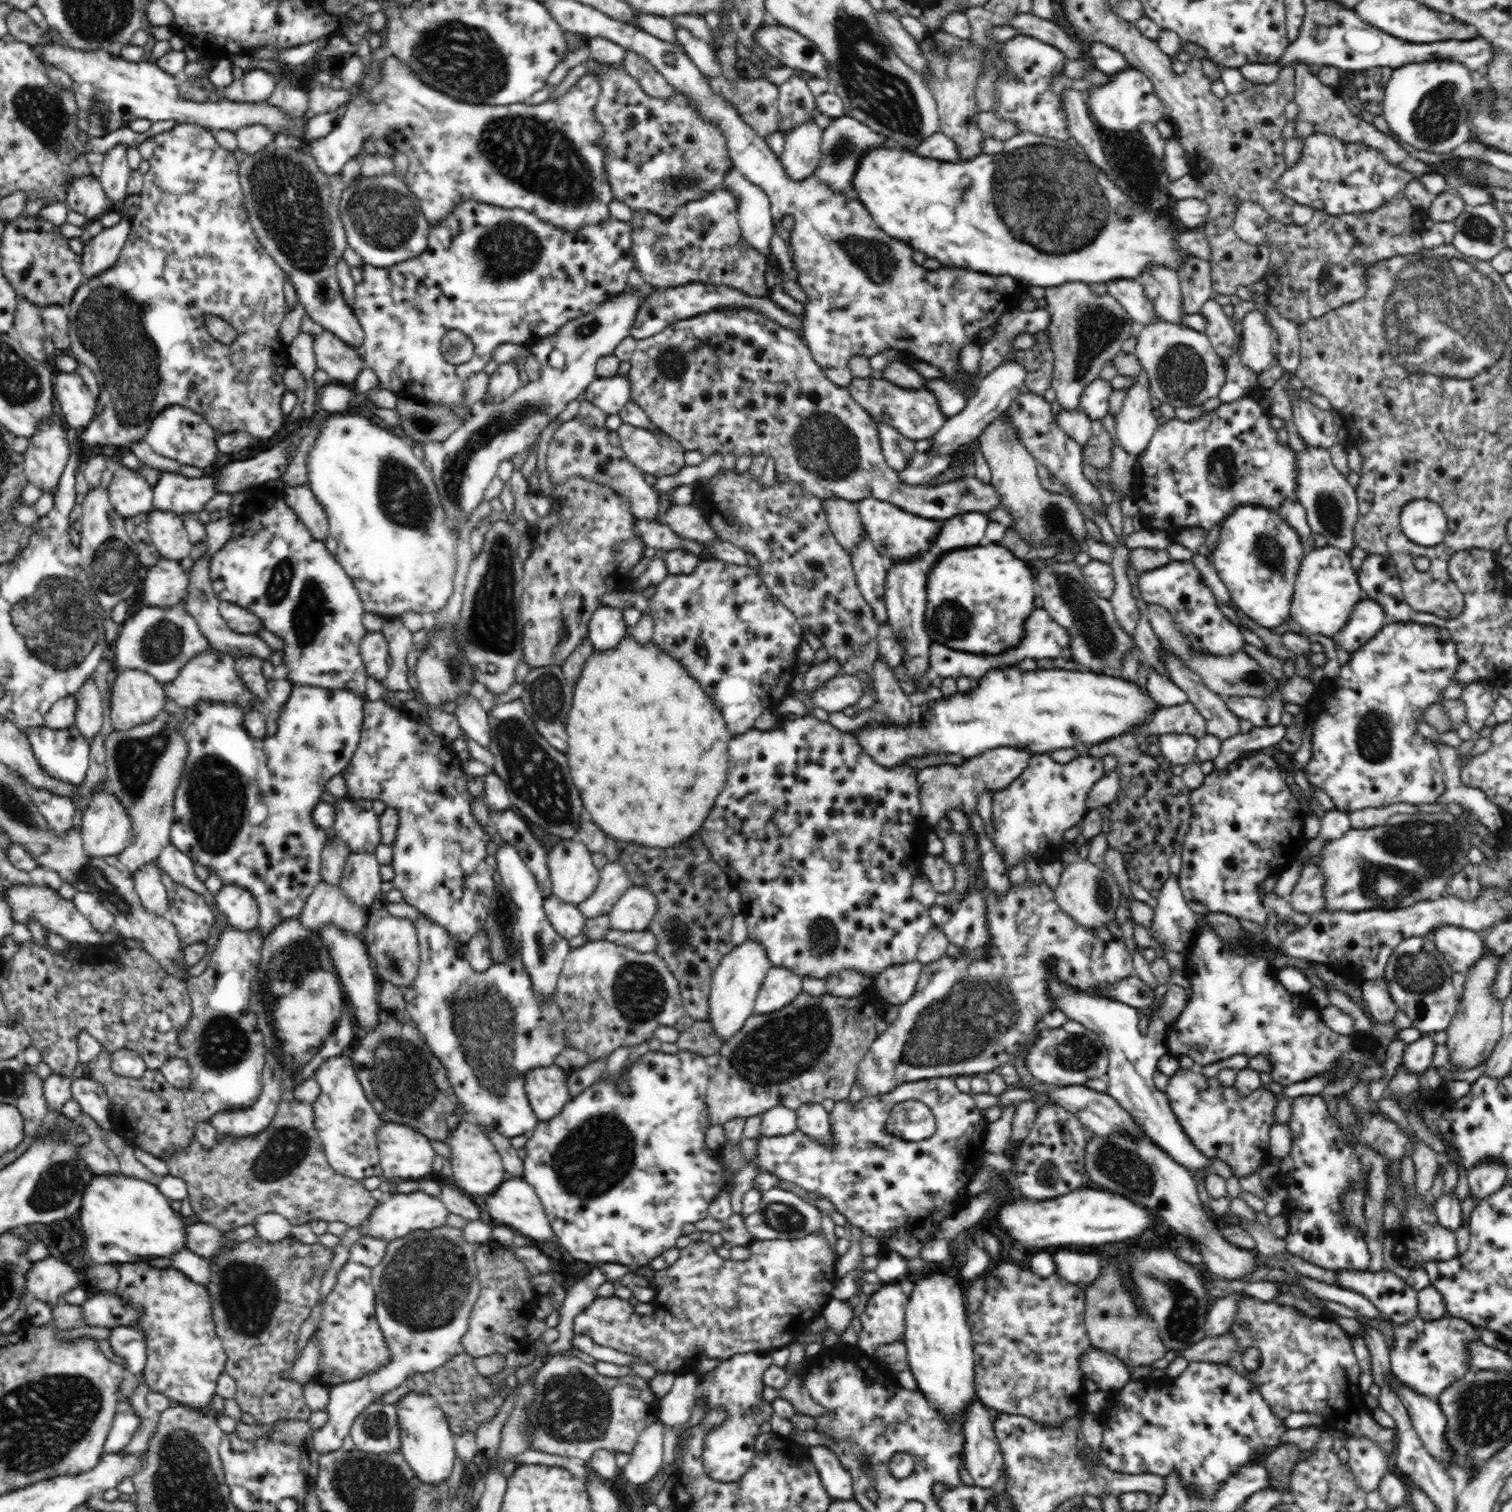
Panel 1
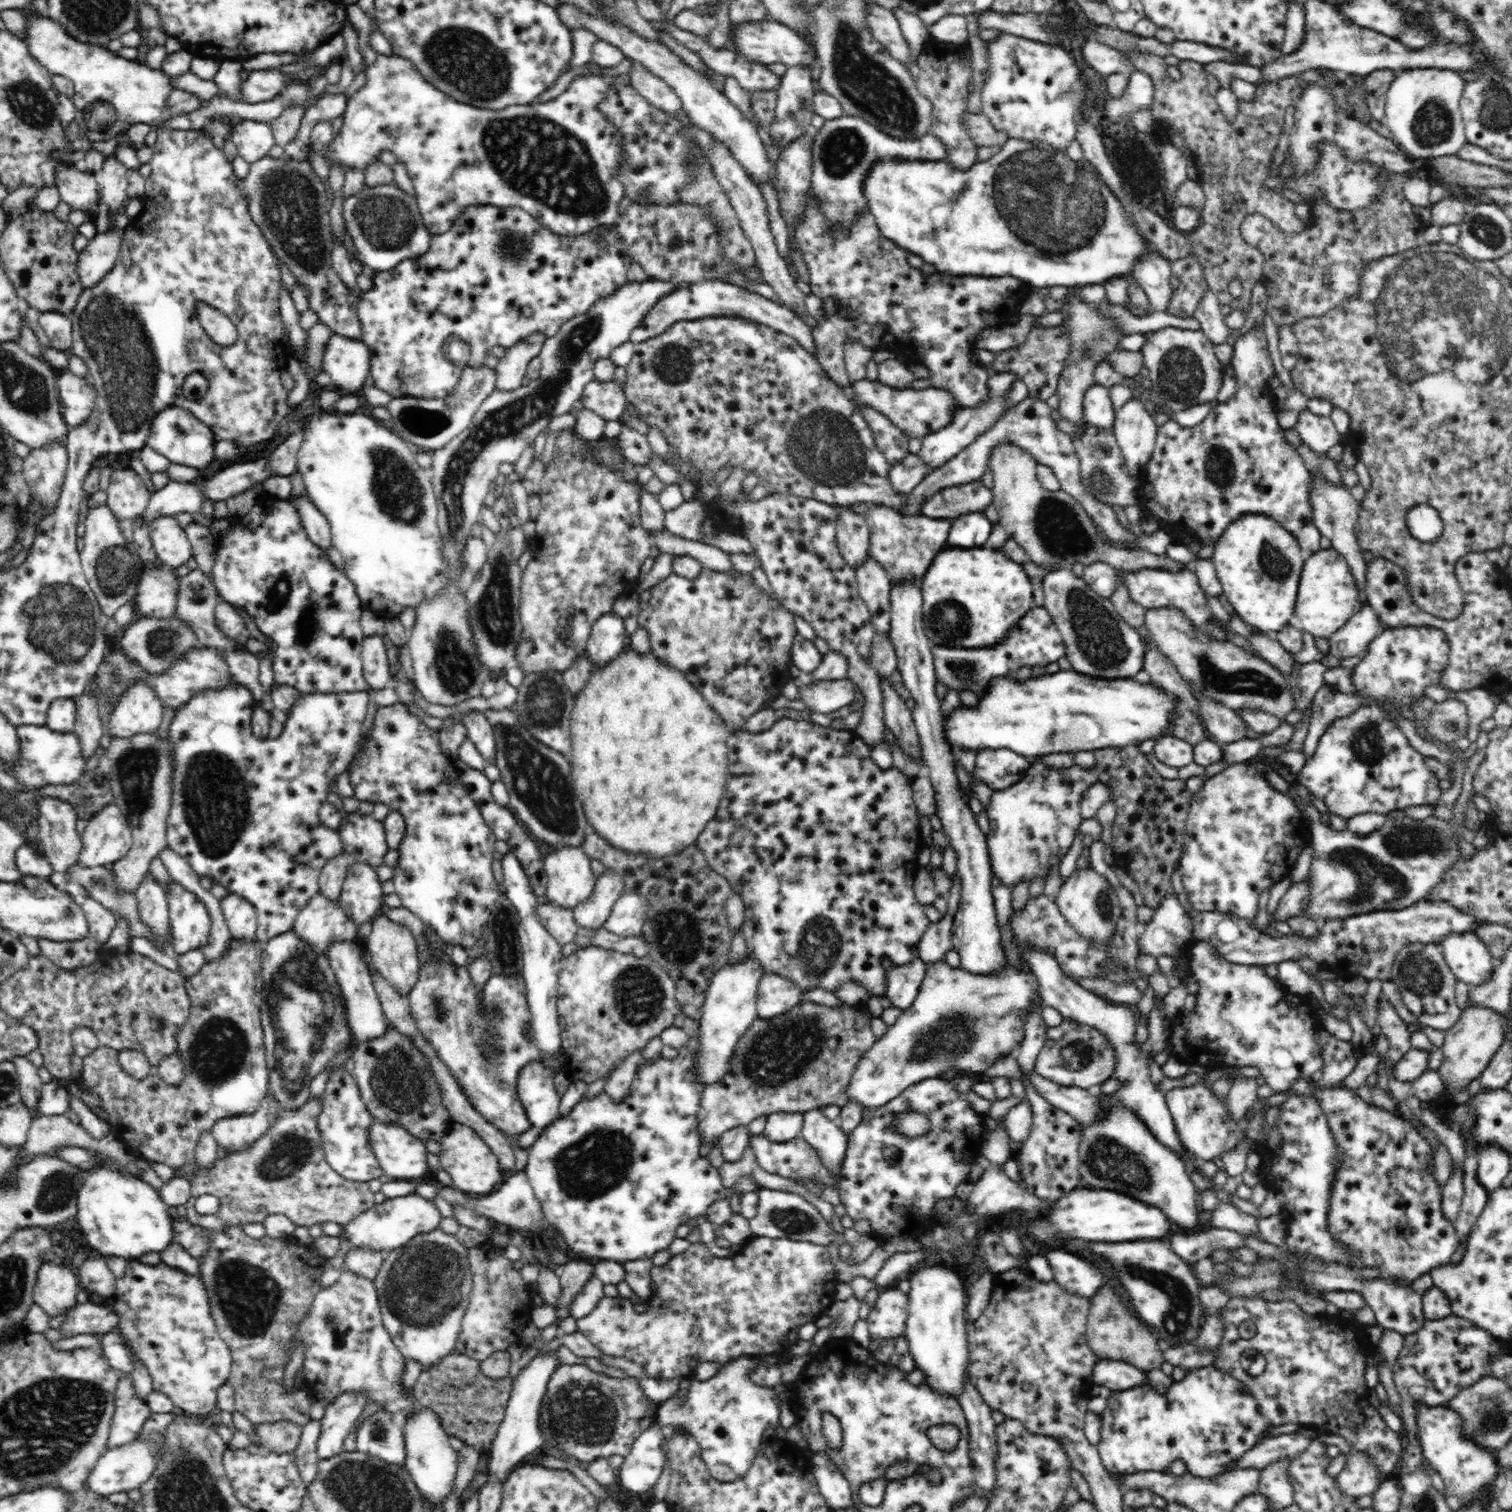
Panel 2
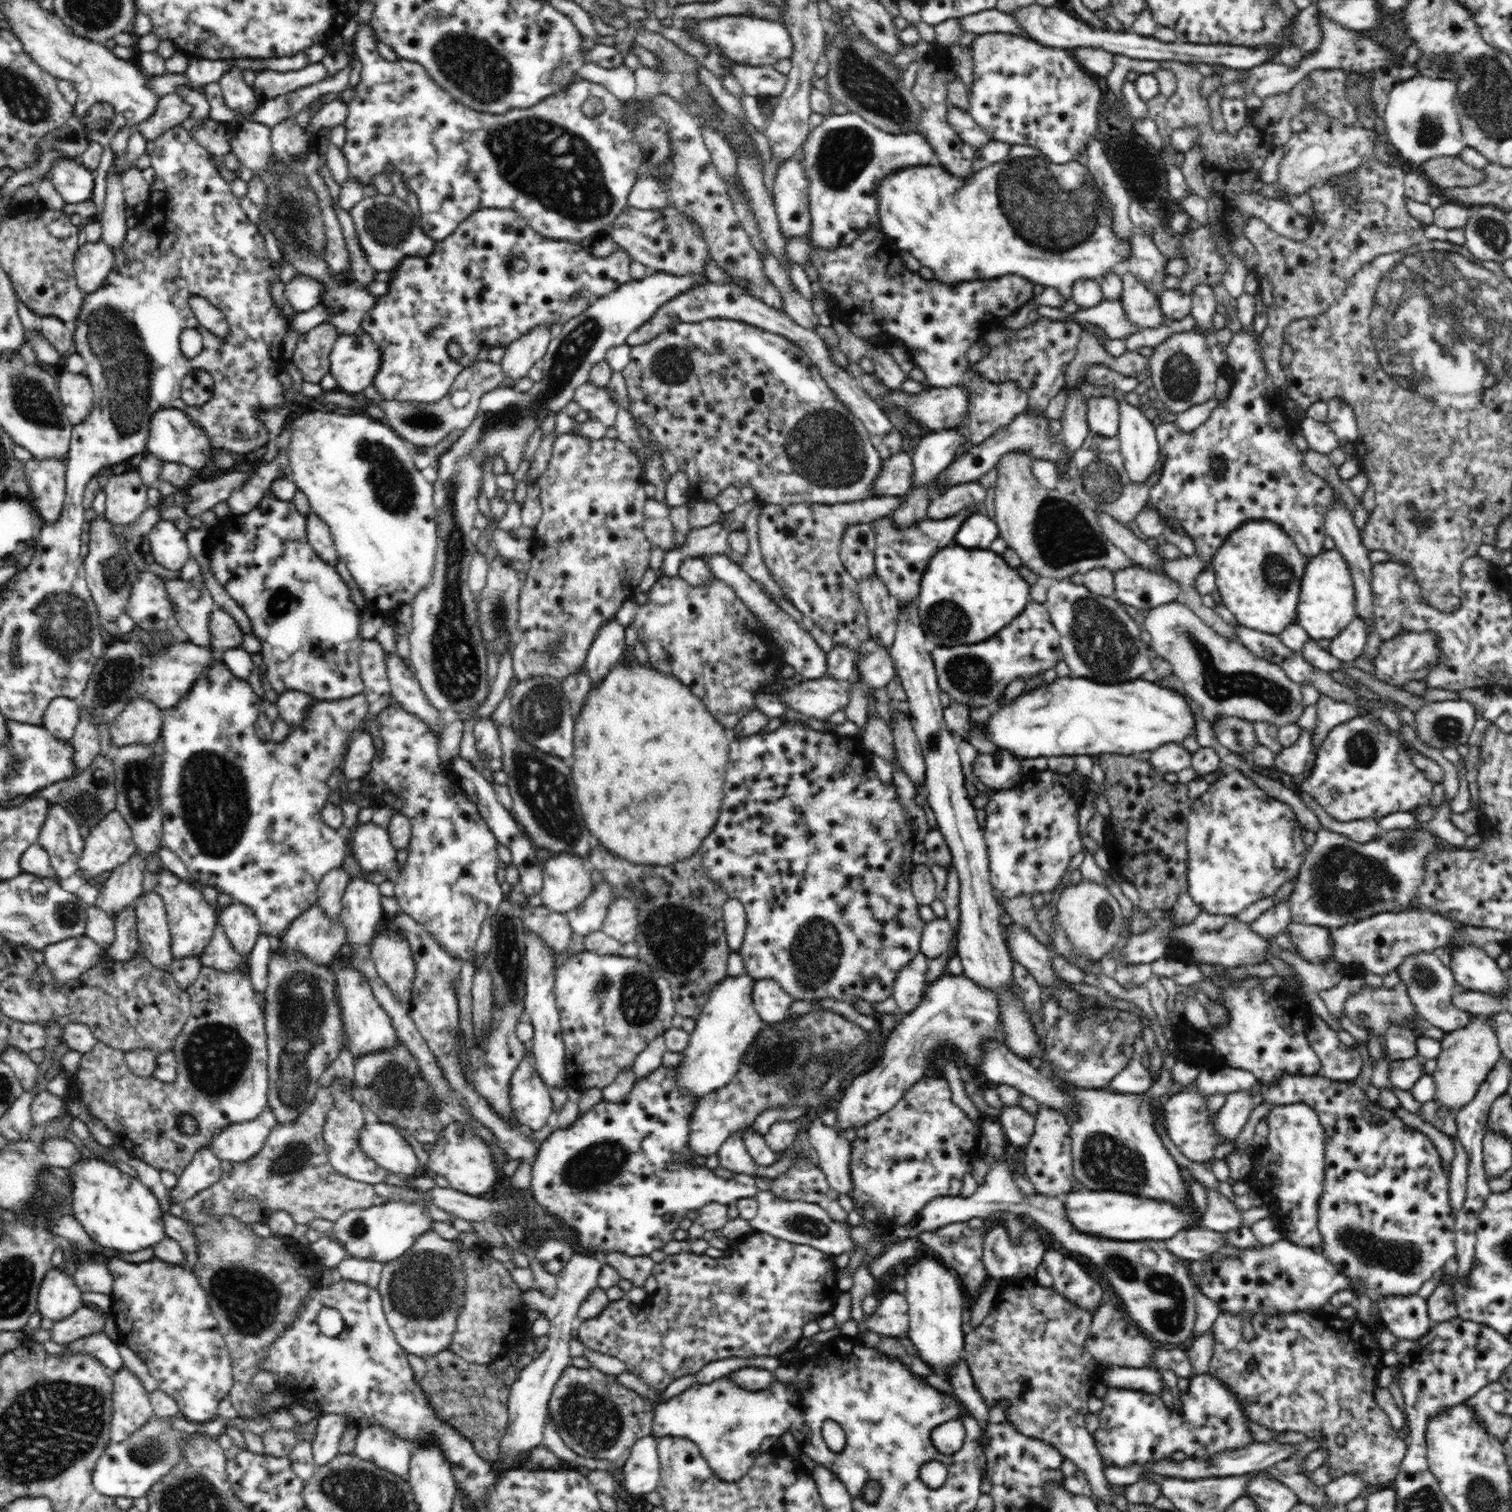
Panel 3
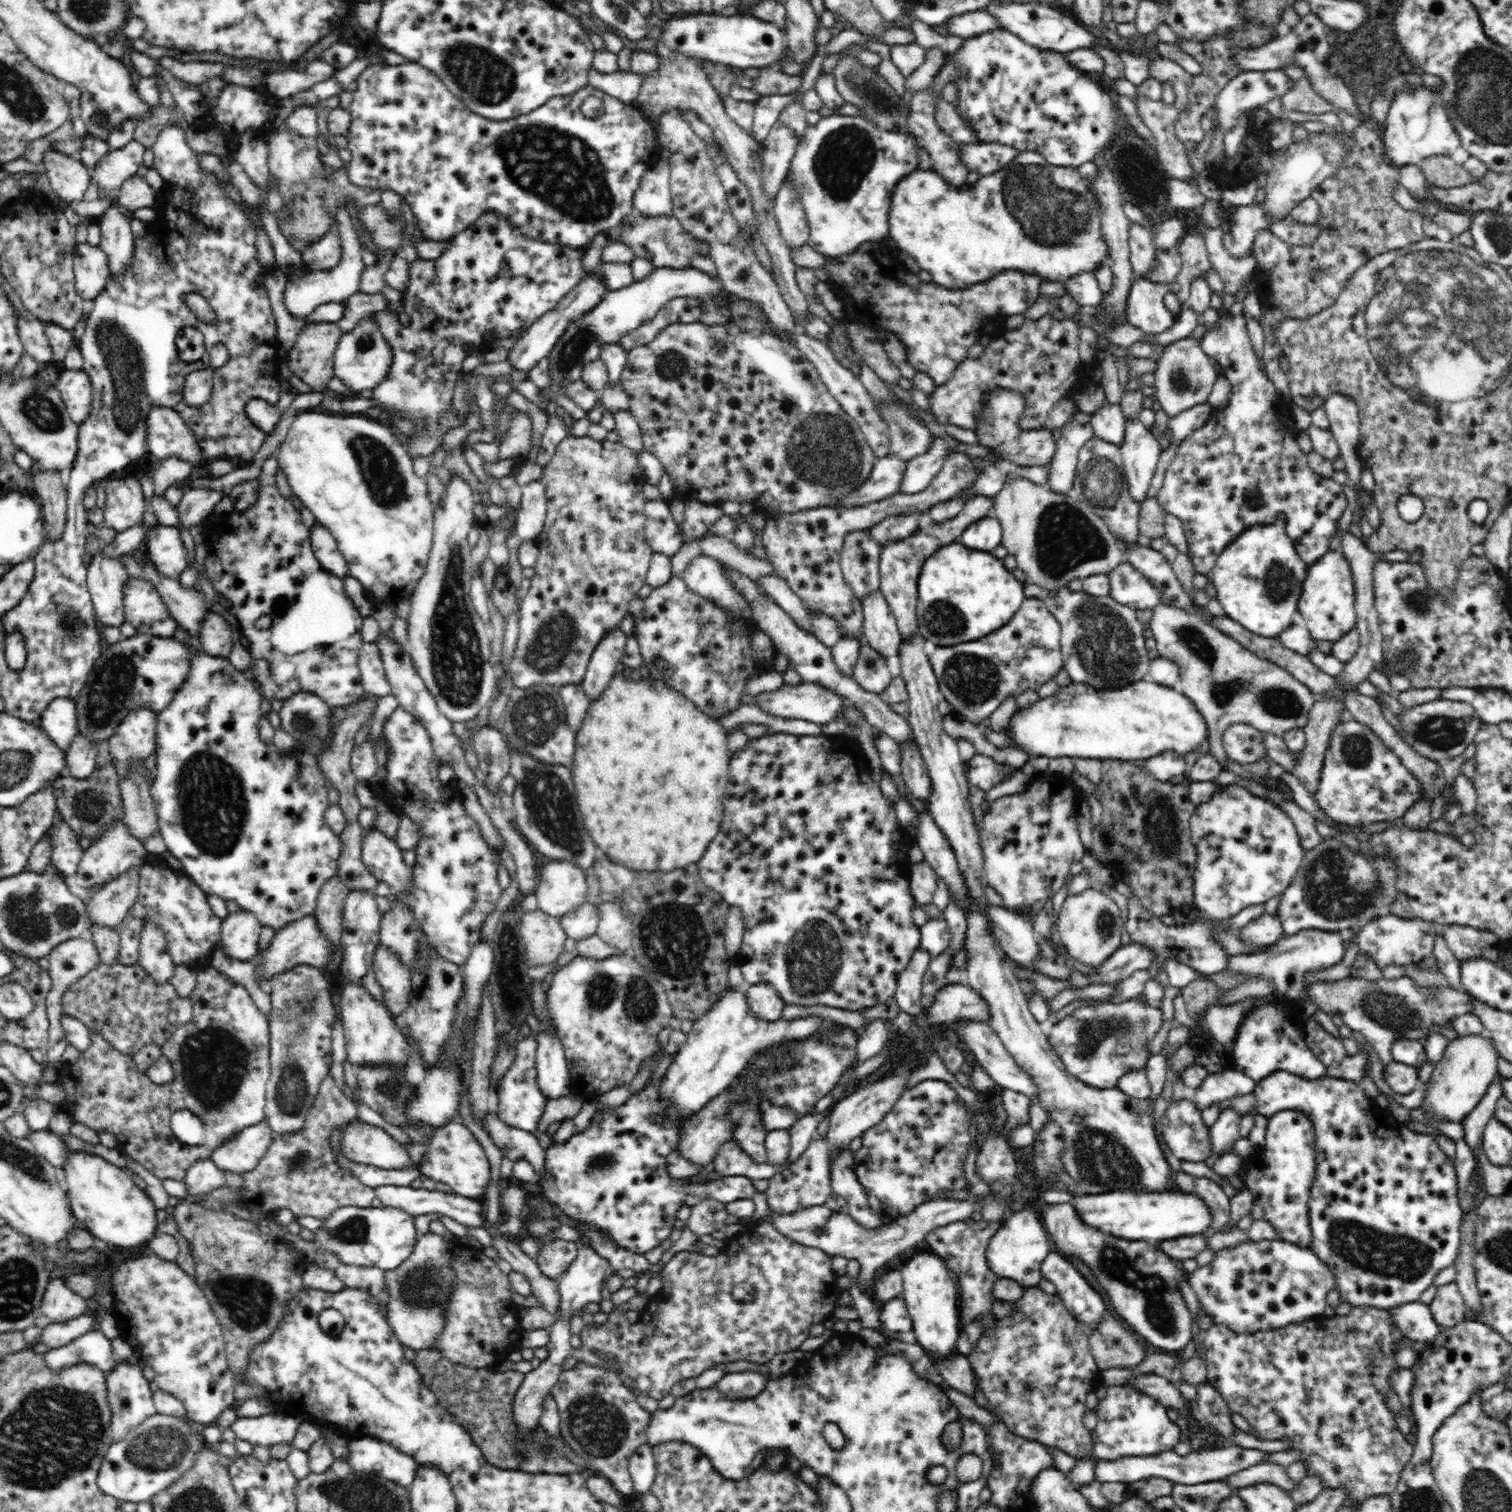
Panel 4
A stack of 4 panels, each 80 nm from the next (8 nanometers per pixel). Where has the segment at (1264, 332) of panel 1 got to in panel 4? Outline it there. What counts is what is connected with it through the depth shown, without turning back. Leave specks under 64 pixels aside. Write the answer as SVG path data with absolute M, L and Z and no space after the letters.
M1235 309L1227 316L1220 316L1217 320L1217 325L1213 328L1207 328L1206 334L1200 338L1202 350L1214 361L1221 366L1222 373L1229 381L1232 387L1231 396L1228 404L1224 407L1224 410L1213 413L1206 422L1206 426L1202 425L1199 429L1191 432L1186 438L1176 442L1175 456L1172 462L1167 465L1163 485L1158 494L1156 494L1156 501L1160 504L1160 507L1164 509L1165 514L1170 513L1177 516L1182 521L1184 535L1186 535L1186 541L1188 541L1187 556L1192 561L1192 565L1196 567L1196 571L1199 574L1209 576L1212 568L1216 565L1218 556L1242 533L1248 528L1254 525L1268 525L1275 523L1282 523L1286 535L1294 542L1294 547L1301 558L1301 561L1306 565L1314 565L1324 554L1330 551L1330 538L1333 538L1337 533L1337 526L1339 526L1339 520L1342 516L1346 506L1348 506L1348 500L1346 494L1342 491L1342 485L1331 478L1322 477L1312 471L1312 468L1308 465L1308 457L1306 453L1300 451L1294 432L1292 428L1288 428L1288 421L1286 416L1280 412L1280 399L1278 390L1274 387L1274 383L1267 377L1266 371L1258 367L1258 360L1254 354L1254 348L1248 336L1248 327L1246 327L1246 319L1244 314L1239 309Z

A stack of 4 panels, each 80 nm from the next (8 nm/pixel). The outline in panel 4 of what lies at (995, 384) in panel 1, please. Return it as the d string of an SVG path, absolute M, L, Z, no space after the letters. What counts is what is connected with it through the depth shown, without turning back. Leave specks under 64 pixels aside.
M935 437L926 454L920 454L906 463L899 492L902 494L922 492L934 480L949 452L950 449L944 439Z

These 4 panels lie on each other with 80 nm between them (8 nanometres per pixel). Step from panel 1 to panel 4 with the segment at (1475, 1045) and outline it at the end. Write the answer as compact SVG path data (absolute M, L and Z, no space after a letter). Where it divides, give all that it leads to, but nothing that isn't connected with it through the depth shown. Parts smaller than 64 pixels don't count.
M1449 1034L1449 1044L1444 1057L1435 1063L1421 1107L1434 1118L1434 1122L1458 1122L1474 1110L1480 1098L1498 1076L1498 1057L1501 1057L1488 1034L1456 1036Z

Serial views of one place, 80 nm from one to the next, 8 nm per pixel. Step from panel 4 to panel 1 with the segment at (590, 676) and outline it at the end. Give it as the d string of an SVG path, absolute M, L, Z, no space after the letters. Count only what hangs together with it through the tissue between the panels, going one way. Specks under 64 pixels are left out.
M608 605L594 610L589 622L589 639L598 653L614 650L626 636L626 622L622 610Z

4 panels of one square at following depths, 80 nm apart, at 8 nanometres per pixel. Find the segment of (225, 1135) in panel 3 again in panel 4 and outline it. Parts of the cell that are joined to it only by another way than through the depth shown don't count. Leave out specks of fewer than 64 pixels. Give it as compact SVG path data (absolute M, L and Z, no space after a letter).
M265 1120L240 1132L212 1152L214 1164L224 1172L244 1174L256 1168L274 1140L272 1129Z

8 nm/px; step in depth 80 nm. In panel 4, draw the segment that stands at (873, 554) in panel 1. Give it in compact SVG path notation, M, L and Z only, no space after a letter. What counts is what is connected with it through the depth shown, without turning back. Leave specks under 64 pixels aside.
M882 590L862 600L864 613L862 644L870 645L884 660L898 656L902 642L895 616L892 614Z

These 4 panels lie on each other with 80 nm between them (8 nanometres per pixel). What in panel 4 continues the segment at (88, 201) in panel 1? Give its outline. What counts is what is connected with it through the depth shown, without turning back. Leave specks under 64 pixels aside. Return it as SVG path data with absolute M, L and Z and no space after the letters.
M51 149L46 150L43 163L52 190L69 203L81 201L91 184L90 169L77 157Z

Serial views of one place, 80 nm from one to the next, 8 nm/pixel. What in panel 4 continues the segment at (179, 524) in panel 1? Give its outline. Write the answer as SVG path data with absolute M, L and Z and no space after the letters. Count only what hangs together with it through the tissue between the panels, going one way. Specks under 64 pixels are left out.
M152 527L142 548L157 572L168 578L177 580L188 566L188 553L177 527Z

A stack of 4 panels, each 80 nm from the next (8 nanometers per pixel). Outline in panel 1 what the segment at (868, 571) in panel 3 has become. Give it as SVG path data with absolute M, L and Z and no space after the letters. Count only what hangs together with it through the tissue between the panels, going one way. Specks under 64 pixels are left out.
M843 498L822 499L824 513L835 540L850 555L863 540L865 532L857 503Z

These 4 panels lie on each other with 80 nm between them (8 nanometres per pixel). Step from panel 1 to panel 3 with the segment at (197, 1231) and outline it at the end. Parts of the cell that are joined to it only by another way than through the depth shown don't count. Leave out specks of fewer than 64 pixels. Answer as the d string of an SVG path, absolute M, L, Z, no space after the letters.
M166 1212L161 1216L161 1219L165 1236L173 1238L182 1247L185 1254L185 1267L193 1268L198 1258L197 1236L194 1236L182 1217L176 1217L170 1212Z

